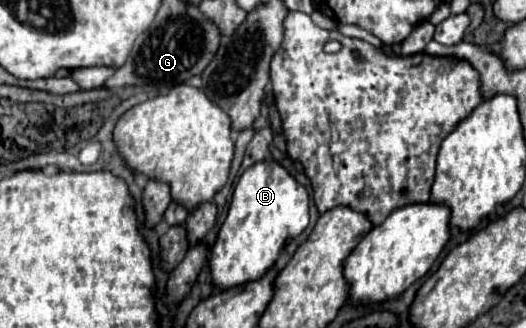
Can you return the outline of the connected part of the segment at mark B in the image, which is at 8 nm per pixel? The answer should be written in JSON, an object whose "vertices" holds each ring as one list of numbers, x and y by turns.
{"vertices":[[274,160,250,166,238,180,228,216,210,252,210,278,218,288,234,288,262,278,278,260,288,240,308,226,308,190]]}

